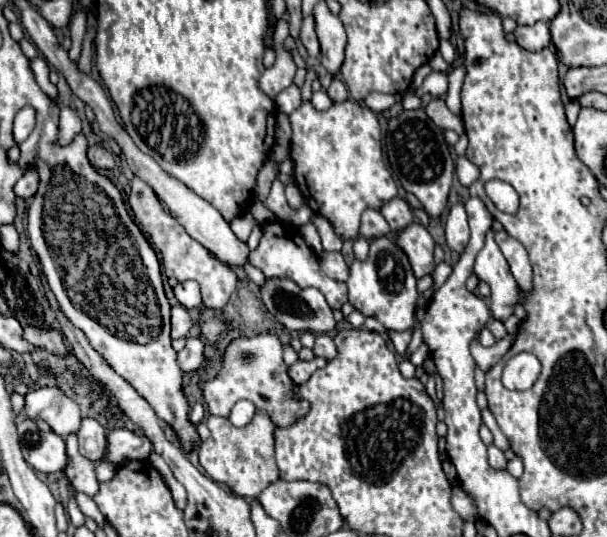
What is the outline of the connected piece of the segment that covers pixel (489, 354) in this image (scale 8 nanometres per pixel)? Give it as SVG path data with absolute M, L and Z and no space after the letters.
M475 335L475 341L471 341L471 355L477 361L477 365L483 371L487 371L491 365L495 365L509 351L511 343L513 343L513 335L507 335L501 341L497 341L493 347L483 347L479 343L479 337Z

